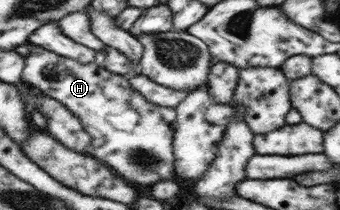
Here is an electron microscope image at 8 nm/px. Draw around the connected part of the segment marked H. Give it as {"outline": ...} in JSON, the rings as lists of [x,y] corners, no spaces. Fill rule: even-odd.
{"outline":[[[30,41],[25,42],[25,45],[29,48],[29,50],[31,50],[32,53],[28,53],[25,58],[25,65],[21,74],[22,82],[29,84],[29,86],[35,87],[37,90],[40,90],[46,97],[50,97],[58,102],[61,102],[68,110],[70,110],[70,112],[72,112],[72,114],[74,114],[74,116],[76,116],[76,118],[82,123],[84,130],[90,135],[90,145],[88,145],[85,150],[86,155],[100,160],[100,162],[104,163],[106,166],[110,166],[112,170],[116,170],[116,174],[120,174],[122,178],[126,178],[126,180],[130,180],[130,182],[136,182],[136,184],[140,184],[140,186],[152,186],[152,184],[156,184],[157,182],[160,182],[160,180],[170,180],[170,176],[172,176],[172,180],[174,180],[175,158],[173,153],[172,138],[174,137],[175,119],[177,118],[175,108],[158,106],[154,103],[148,102],[148,100],[146,100],[140,92],[135,91],[132,88],[129,77],[114,74],[113,72],[98,66],[95,61],[84,63],[78,62],[73,58],[66,58],[52,52],[51,50],[46,50],[41,46],[31,43]]]}

